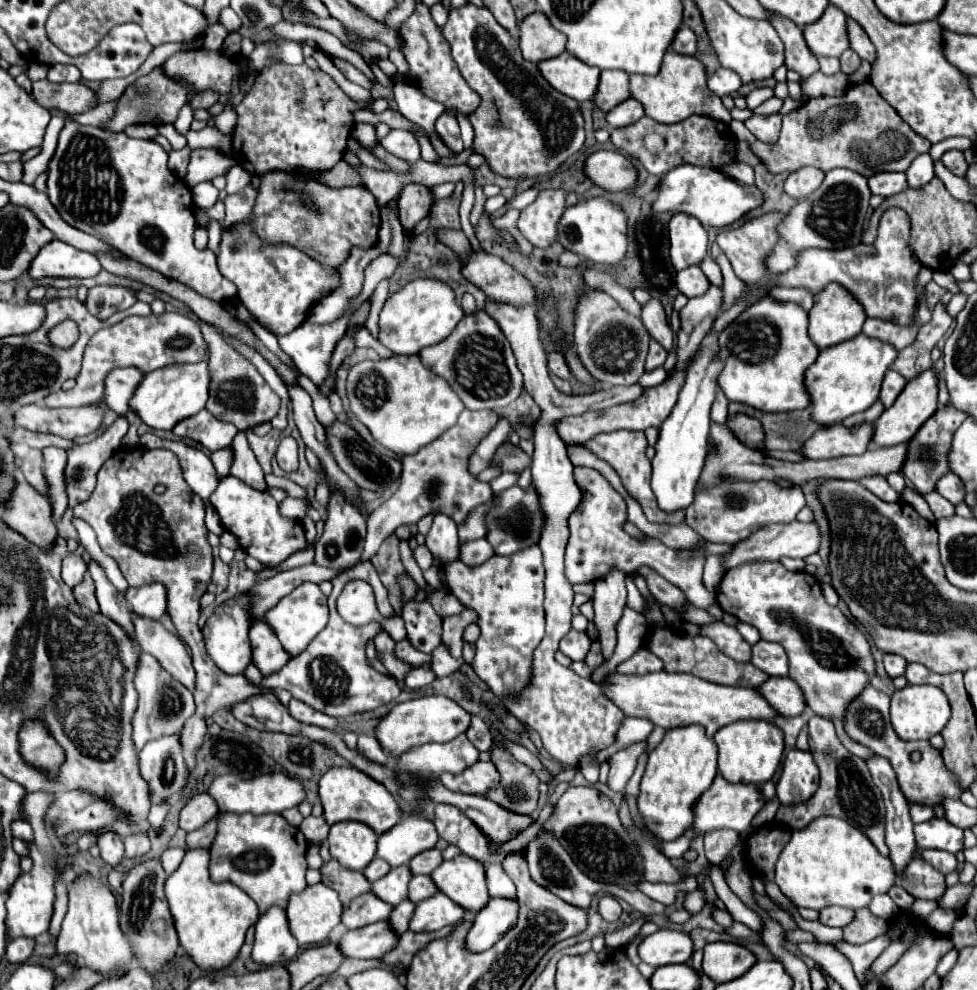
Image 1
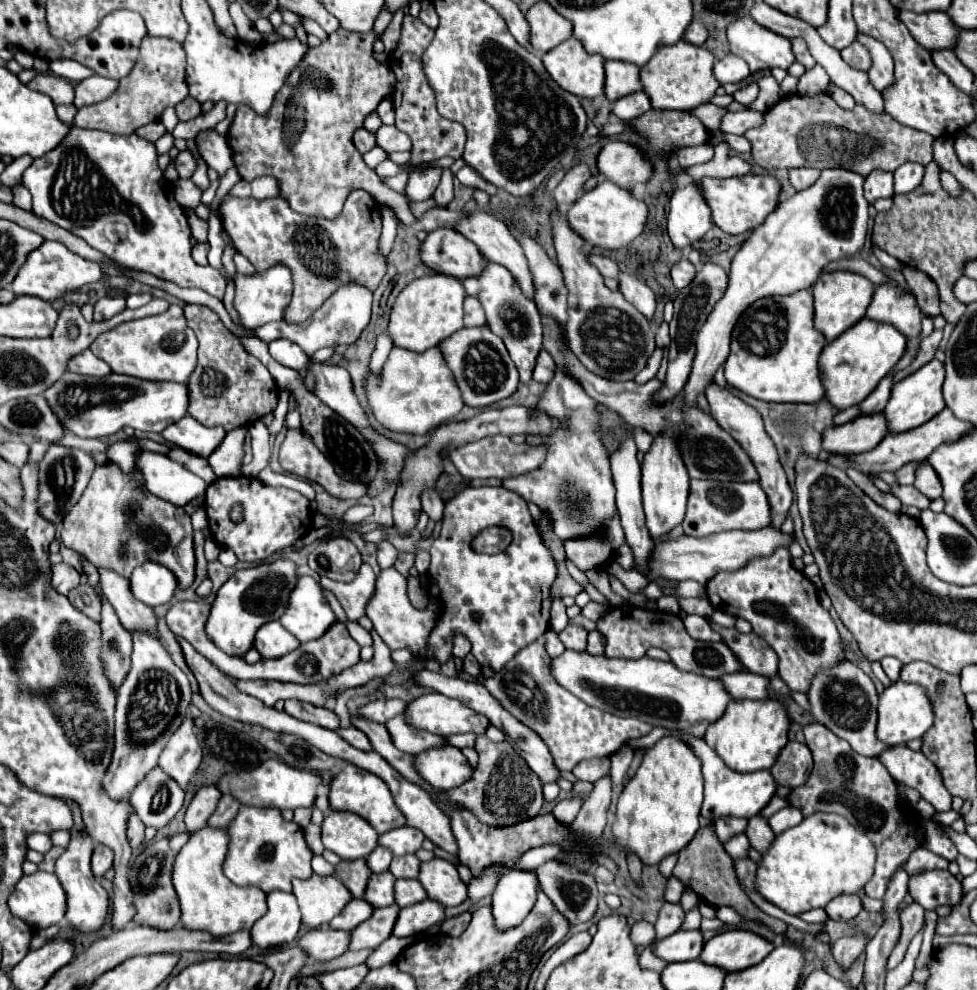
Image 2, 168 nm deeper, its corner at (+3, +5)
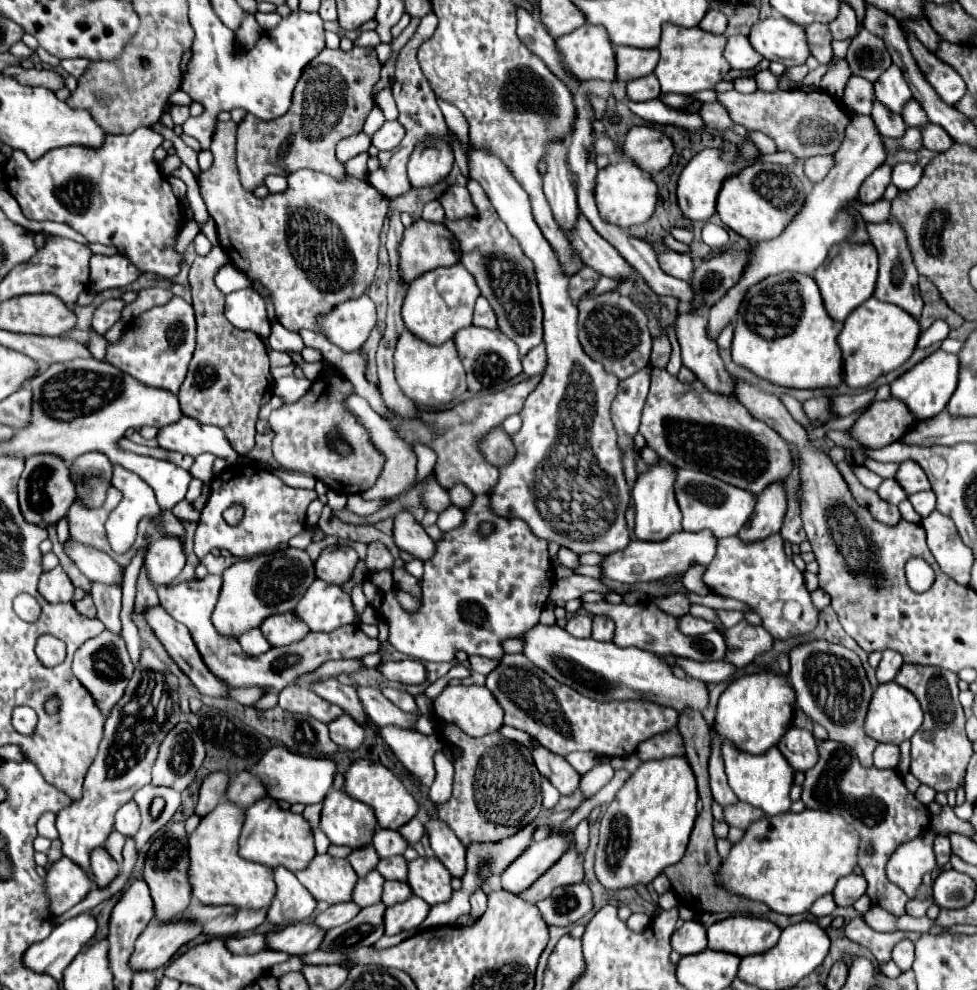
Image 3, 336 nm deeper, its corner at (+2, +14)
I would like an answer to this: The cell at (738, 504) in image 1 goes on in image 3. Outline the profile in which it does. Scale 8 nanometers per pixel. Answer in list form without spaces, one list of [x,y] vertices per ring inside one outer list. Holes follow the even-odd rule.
[[[678,469],[676,499],[684,515],[684,531],[694,533],[694,531],[710,529],[718,539],[736,535],[750,519],[756,507],[756,495],[744,489],[736,489],[734,485],[728,485],[726,481],[720,481],[702,471],[690,471],[690,469]]]

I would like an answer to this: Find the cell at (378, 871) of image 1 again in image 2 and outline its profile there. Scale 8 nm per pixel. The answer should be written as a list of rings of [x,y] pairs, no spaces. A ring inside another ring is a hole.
[[[377,846],[377,848],[367,856],[367,864],[369,864],[369,868],[371,868],[373,872],[383,872],[383,870],[387,870],[389,864],[391,864],[391,860],[393,860],[393,854],[391,854],[391,850],[385,848],[385,846]]]

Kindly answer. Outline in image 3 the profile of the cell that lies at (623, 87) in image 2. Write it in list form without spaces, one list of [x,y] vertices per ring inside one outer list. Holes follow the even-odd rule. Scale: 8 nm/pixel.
[[[616,47],[616,77],[618,81],[640,79],[654,71],[658,63],[658,49]]]

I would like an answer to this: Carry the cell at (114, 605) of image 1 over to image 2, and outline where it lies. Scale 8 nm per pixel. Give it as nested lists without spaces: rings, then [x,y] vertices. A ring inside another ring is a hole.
[[[103,600],[101,614],[101,664],[111,688],[117,692],[131,668],[131,634],[121,626],[111,604]]]

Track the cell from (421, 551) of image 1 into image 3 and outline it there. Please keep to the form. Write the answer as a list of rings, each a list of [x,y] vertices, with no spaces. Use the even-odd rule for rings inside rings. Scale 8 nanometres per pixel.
[[[404,567],[394,569],[394,583],[398,589],[404,589],[404,591],[420,597],[420,581],[416,577],[412,577]]]

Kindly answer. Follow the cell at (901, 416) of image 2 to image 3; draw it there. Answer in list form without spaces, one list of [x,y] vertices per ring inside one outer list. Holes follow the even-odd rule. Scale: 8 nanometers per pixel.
[[[938,349],[918,365],[914,365],[910,371],[900,375],[896,381],[892,381],[890,387],[892,387],[892,397],[900,399],[914,413],[914,417],[922,421],[934,417],[948,405],[948,399],[954,393],[956,383],[958,383],[958,357]]]

